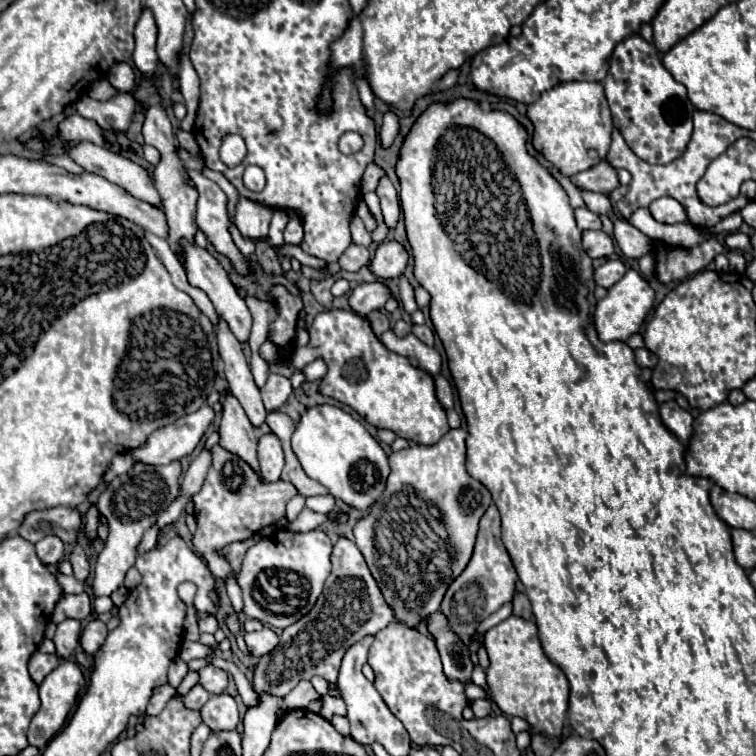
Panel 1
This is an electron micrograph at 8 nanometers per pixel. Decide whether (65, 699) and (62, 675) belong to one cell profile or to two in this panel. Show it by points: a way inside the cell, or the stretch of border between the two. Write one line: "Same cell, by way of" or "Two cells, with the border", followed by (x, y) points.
Same cell, by way of (58, 686)

